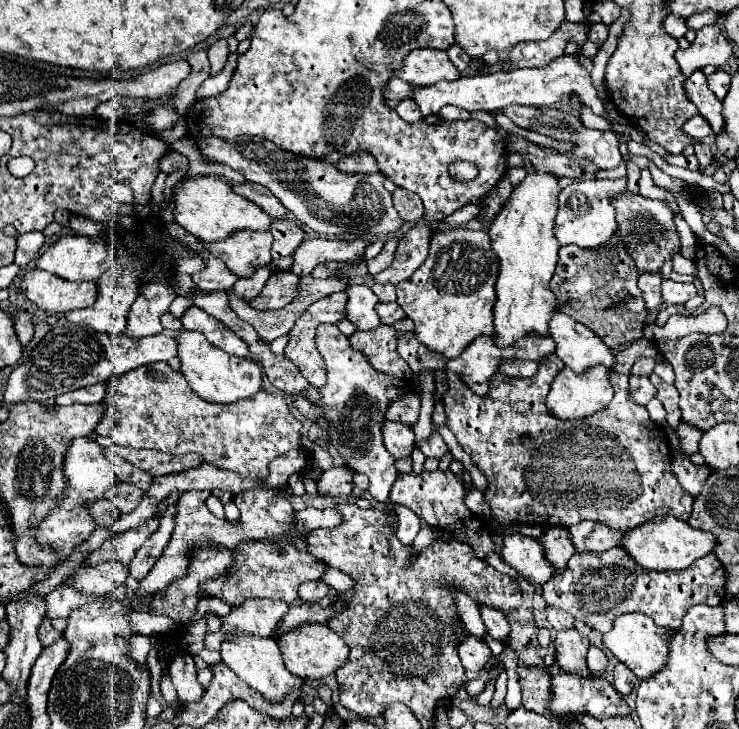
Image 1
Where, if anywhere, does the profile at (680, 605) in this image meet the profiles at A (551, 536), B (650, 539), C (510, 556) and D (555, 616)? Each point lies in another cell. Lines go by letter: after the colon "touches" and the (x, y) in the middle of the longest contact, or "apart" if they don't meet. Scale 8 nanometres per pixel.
A: touches (565, 567)
B: touches (655, 569)
C: touches (547, 581)
D: touches (562, 610)

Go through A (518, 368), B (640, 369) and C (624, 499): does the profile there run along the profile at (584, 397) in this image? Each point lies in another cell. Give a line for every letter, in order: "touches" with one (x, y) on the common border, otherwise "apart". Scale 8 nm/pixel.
A: apart
B: apart
C: touches (586, 416)

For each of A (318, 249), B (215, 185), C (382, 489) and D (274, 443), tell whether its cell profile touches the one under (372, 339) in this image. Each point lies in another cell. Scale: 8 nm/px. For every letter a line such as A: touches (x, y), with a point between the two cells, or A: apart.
A: apart
B: apart
C: touches (371, 364)
D: apart

